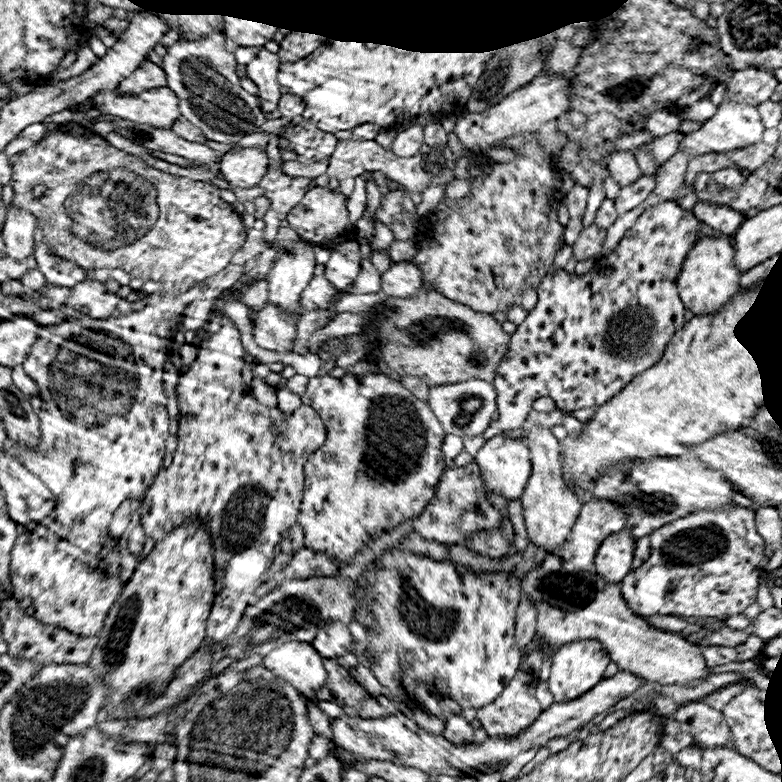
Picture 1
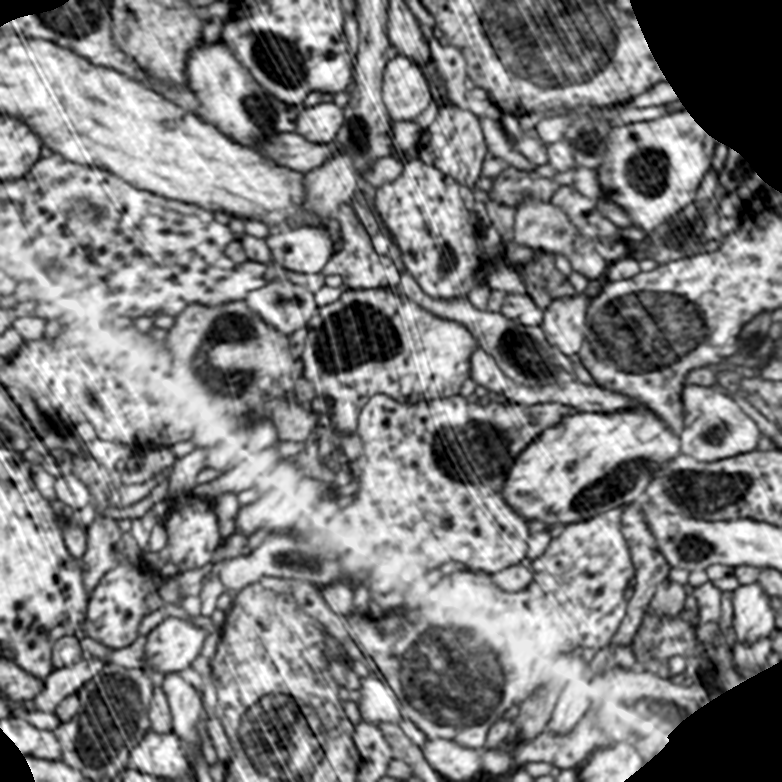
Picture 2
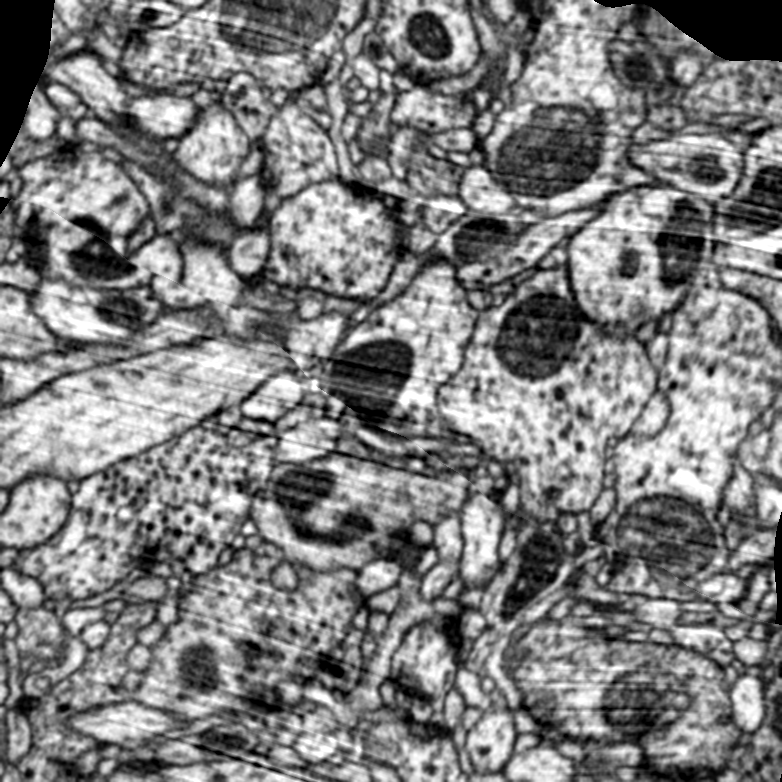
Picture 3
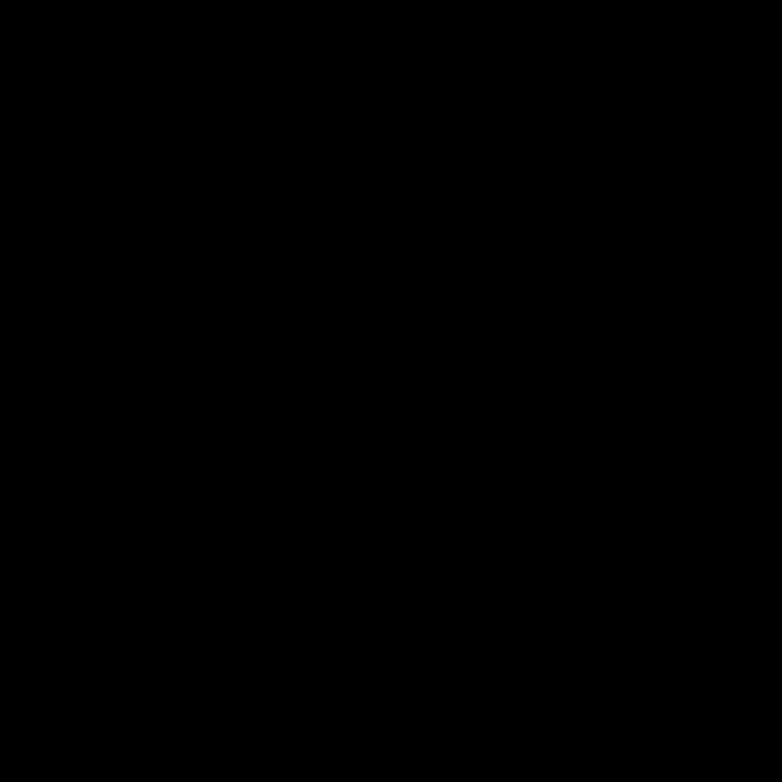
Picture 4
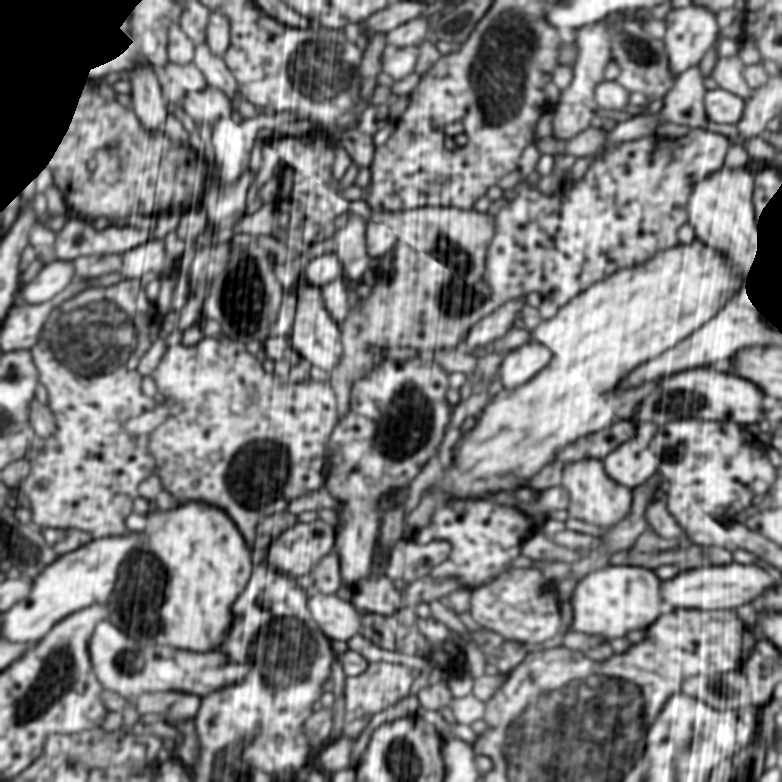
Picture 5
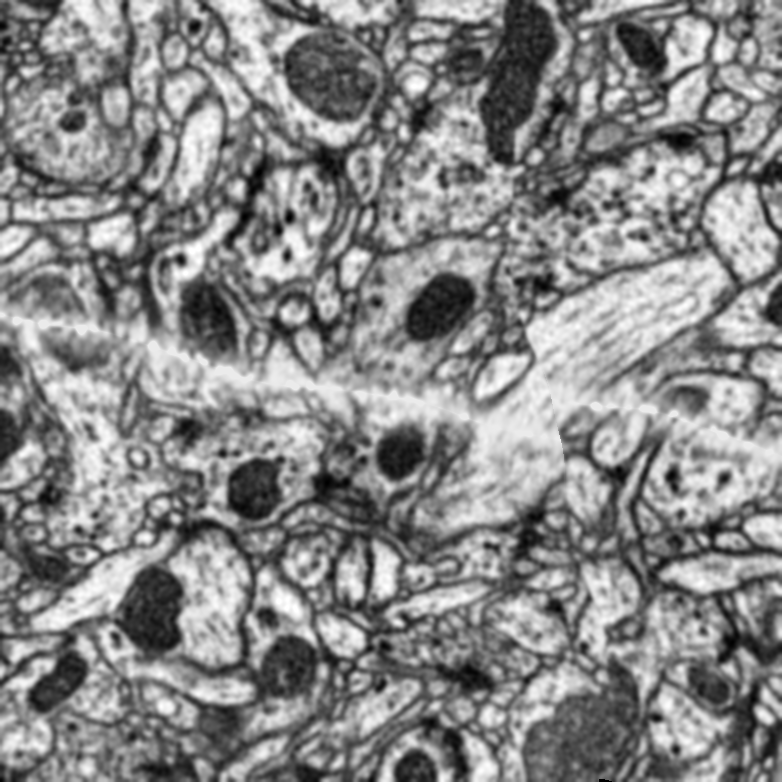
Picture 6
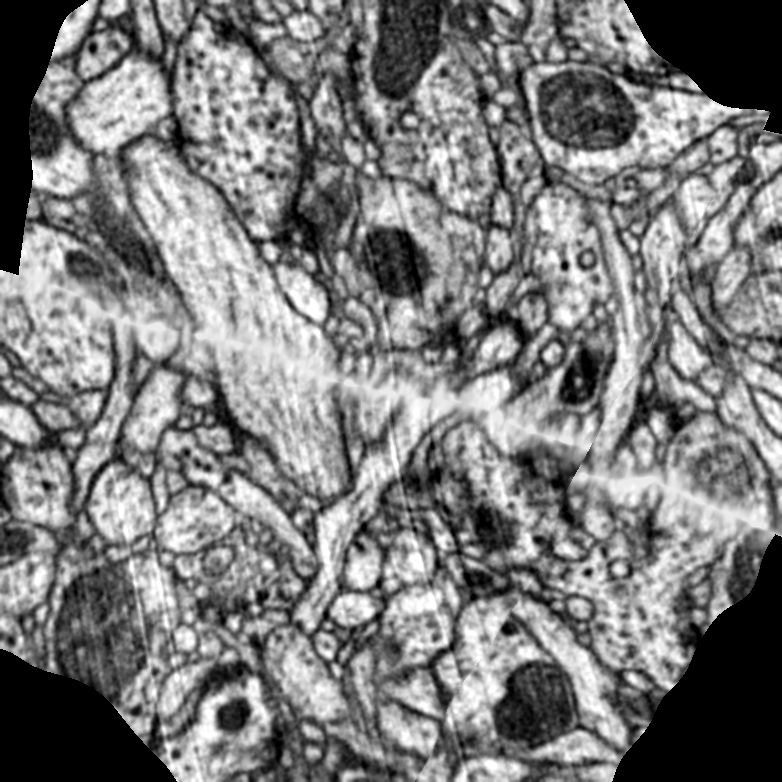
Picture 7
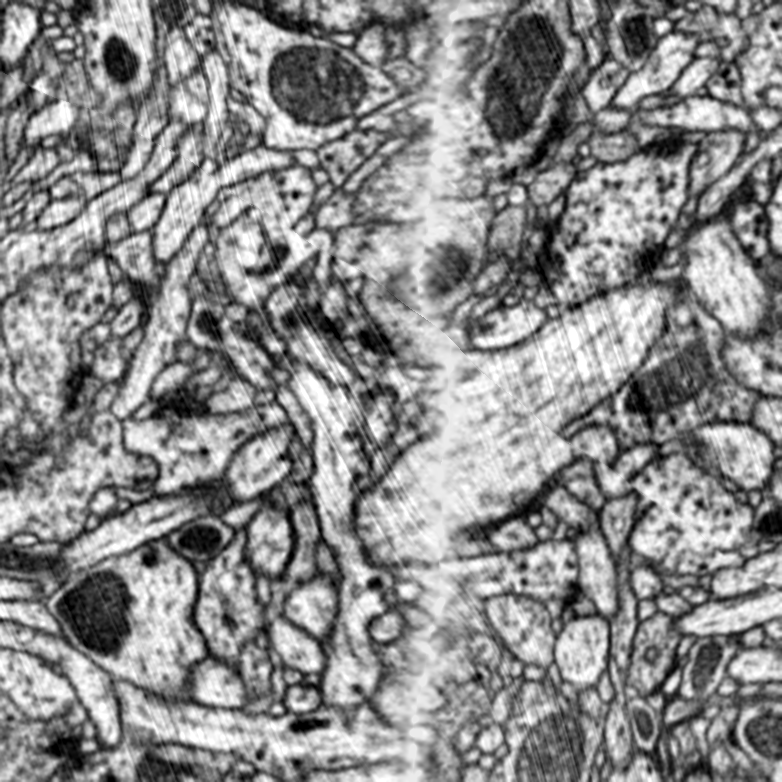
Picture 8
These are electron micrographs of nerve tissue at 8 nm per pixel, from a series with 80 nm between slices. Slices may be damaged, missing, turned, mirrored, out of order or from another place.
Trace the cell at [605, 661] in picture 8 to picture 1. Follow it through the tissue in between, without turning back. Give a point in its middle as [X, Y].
[575, 671]

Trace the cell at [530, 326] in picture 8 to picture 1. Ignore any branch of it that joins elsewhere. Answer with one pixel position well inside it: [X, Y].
[505, 461]

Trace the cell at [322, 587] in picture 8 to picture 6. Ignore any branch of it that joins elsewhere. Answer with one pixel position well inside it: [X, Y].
[352, 577]

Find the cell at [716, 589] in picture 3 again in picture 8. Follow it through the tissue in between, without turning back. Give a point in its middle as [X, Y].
[57, 212]

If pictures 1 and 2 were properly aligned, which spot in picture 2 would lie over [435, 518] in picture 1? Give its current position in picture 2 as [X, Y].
[383, 275]

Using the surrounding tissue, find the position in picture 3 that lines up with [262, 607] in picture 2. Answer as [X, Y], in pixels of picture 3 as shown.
[523, 650]

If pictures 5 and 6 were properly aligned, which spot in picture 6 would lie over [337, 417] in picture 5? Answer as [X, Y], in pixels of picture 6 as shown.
[335, 439]

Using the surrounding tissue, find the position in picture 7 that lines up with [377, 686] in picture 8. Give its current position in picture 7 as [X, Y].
[292, 614]

